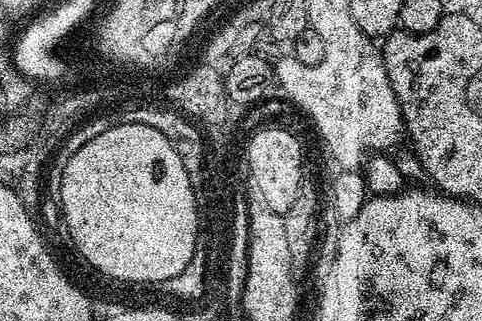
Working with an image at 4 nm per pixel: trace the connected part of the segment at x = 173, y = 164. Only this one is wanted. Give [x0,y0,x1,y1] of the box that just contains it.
[60,120,198,283]

